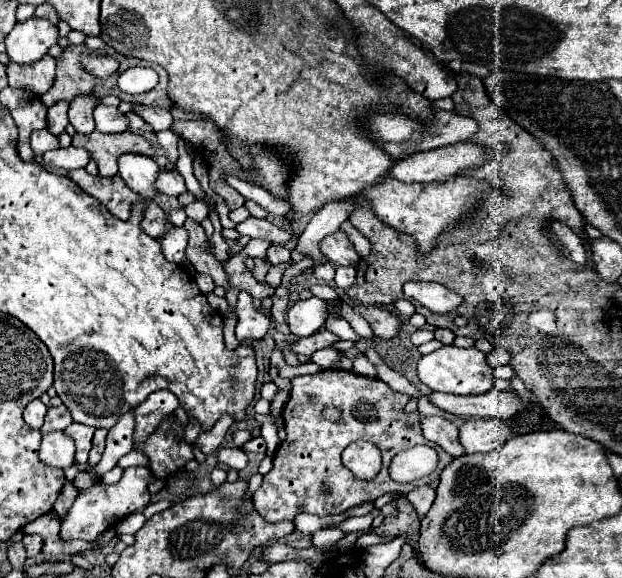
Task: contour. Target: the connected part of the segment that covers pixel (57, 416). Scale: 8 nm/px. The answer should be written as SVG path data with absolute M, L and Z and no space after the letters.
M65 405L51 407L51 409L47 411L45 423L43 423L43 427L41 427L41 433L45 435L45 433L51 433L51 431L61 431L61 429L65 429L71 421L73 421L73 419L71 419L71 415L69 415L69 411L67 411Z

